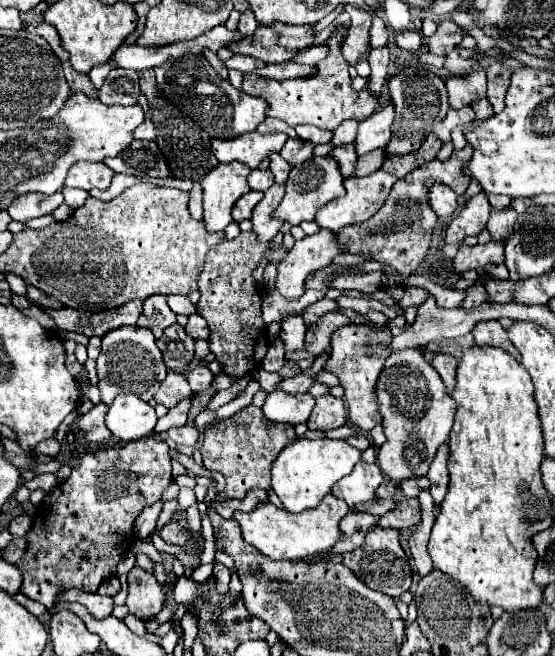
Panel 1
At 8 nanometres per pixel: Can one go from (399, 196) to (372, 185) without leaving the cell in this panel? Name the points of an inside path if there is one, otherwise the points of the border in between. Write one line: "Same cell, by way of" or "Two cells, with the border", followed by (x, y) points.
Two cells, with the border (378, 214), (383, 204), (389, 199), (390, 191), (397, 178)

